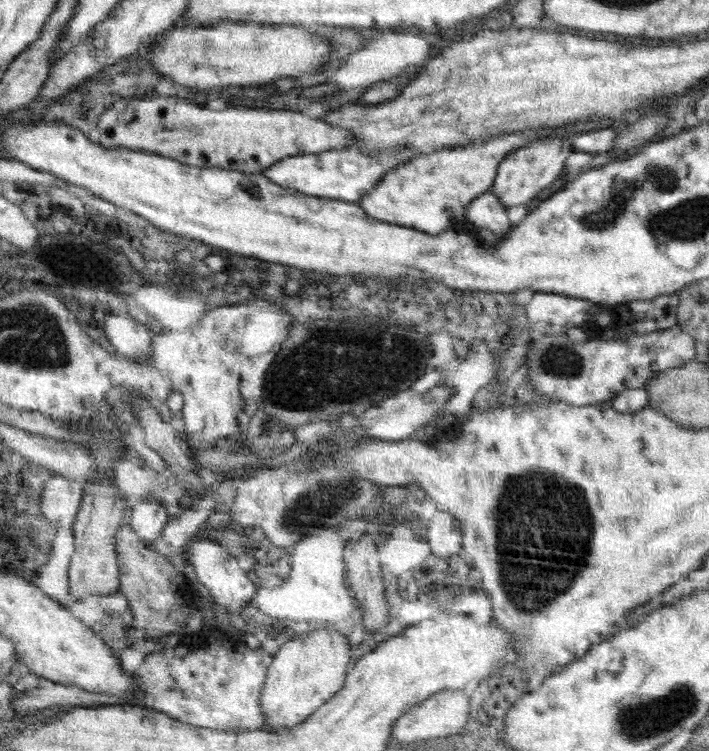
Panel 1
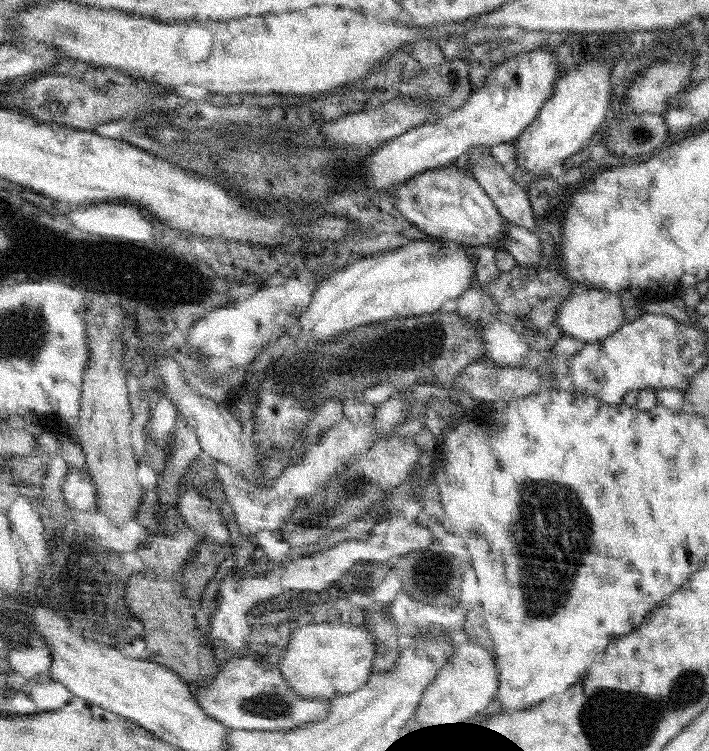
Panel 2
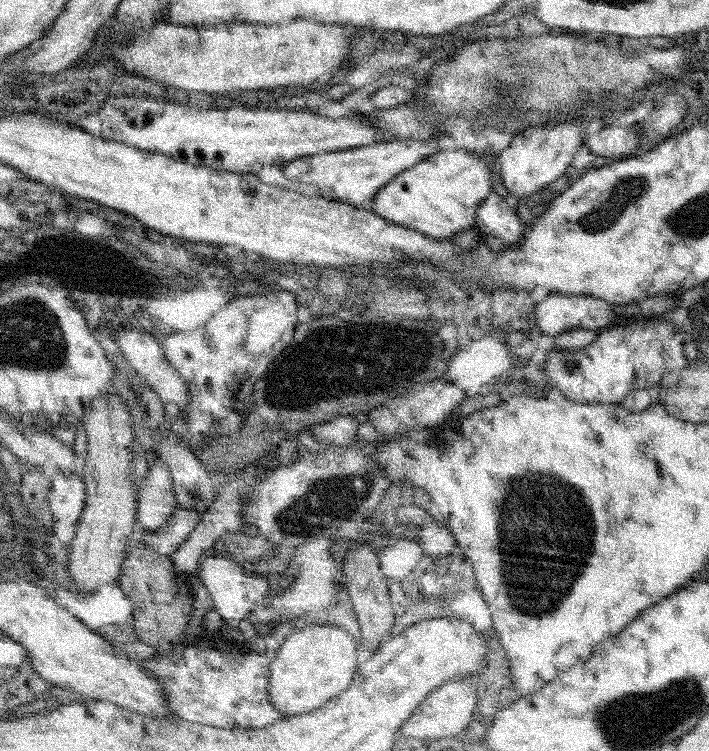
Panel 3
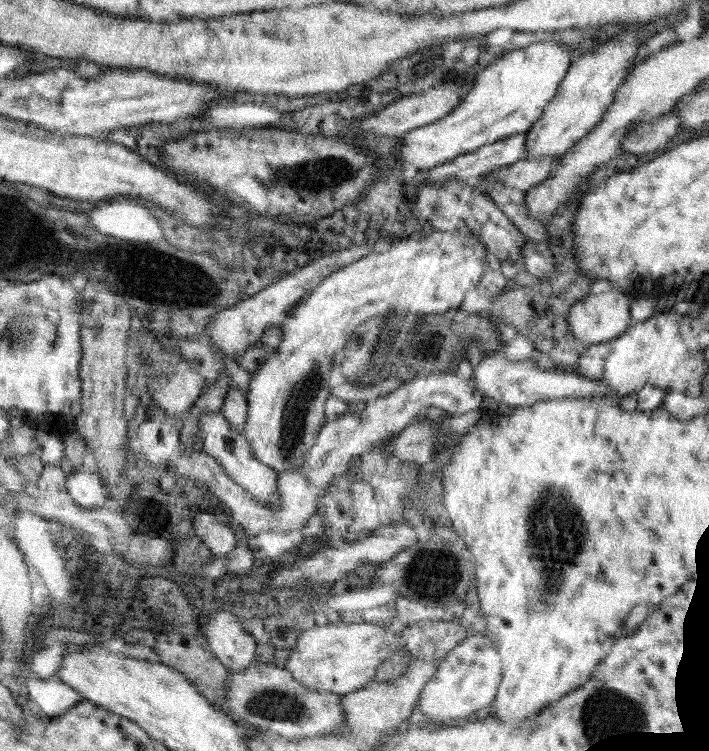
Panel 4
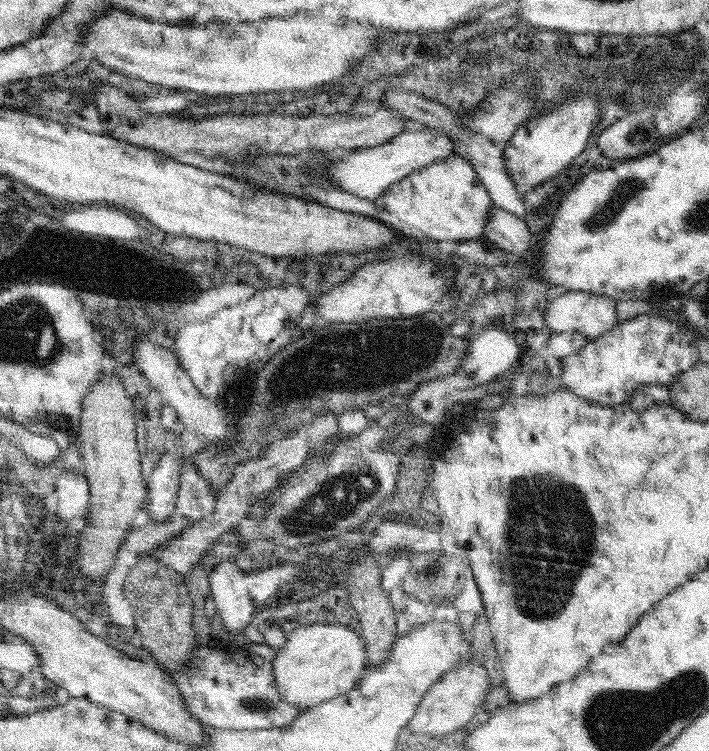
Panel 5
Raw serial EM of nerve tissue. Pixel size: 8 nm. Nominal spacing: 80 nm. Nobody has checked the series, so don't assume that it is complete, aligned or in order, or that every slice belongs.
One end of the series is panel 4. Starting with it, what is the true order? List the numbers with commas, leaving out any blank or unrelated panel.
4, 2, 5, 3, 1

